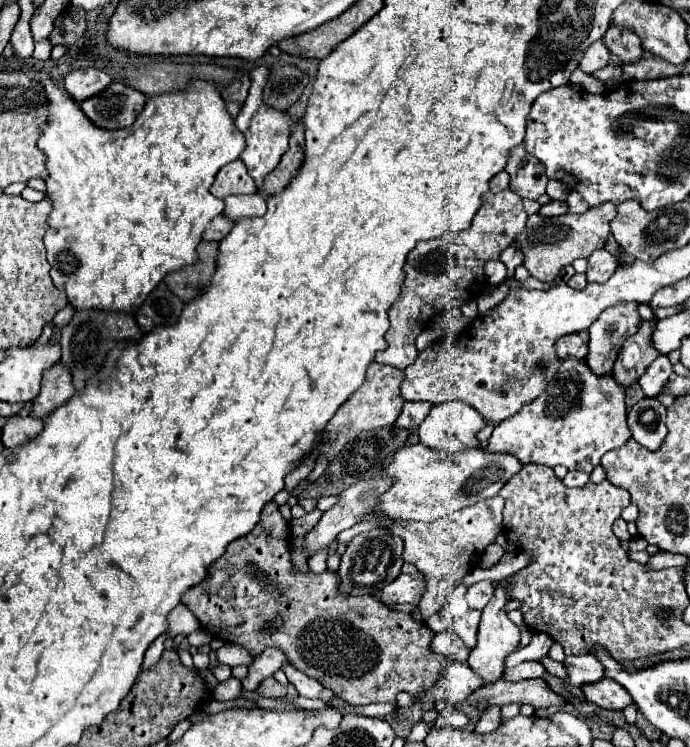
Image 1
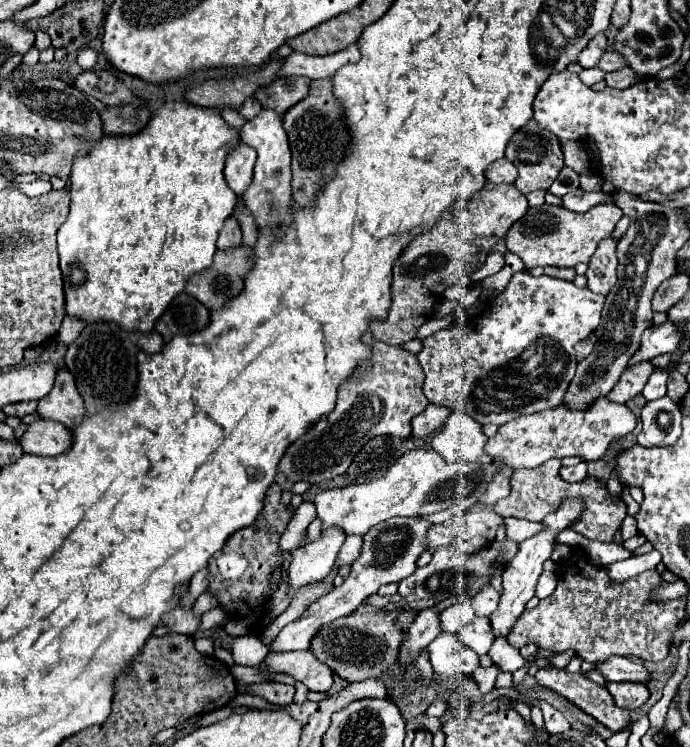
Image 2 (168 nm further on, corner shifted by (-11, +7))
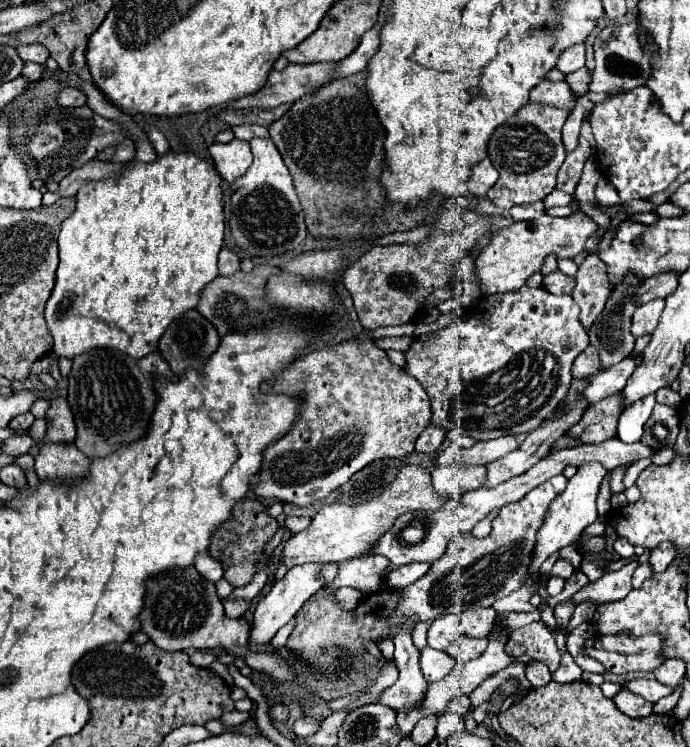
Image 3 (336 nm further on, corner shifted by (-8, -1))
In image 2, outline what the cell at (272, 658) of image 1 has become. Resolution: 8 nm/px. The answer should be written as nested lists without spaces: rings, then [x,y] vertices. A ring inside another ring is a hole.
[[[390,518],[386,522],[380,522],[380,526],[374,526],[372,530],[368,530],[368,534],[364,534],[360,558],[352,564],[352,570],[348,578],[342,582],[342,586],[336,586],[326,596],[312,602],[298,620],[284,626],[280,634],[274,638],[274,642],[270,644],[270,650],[276,650],[276,652],[308,650],[310,640],[320,626],[332,622],[334,618],[350,614],[364,598],[374,594],[380,586],[390,582],[400,582],[406,576],[410,576],[412,570],[416,570],[416,558],[428,548],[426,546],[428,528],[430,524],[418,518]]]

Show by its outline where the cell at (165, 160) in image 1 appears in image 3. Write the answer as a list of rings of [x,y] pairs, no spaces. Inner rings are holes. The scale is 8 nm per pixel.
[[[167,152],[165,156],[159,156],[153,164],[145,162],[129,162],[121,176],[101,180],[101,182],[89,182],[77,192],[77,208],[75,212],[63,220],[61,234],[59,234],[59,268],[55,278],[55,288],[51,292],[51,298],[45,304],[45,322],[49,328],[49,334],[53,336],[53,354],[59,358],[75,358],[79,354],[85,354],[93,348],[109,348],[129,354],[131,358],[139,360],[147,356],[149,352],[155,352],[159,338],[169,328],[169,324],[181,316],[185,310],[191,310],[197,306],[201,298],[201,290],[217,276],[217,256],[223,248],[223,230],[225,230],[225,218],[223,218],[223,194],[221,194],[221,178],[213,170],[213,166],[193,152]]]

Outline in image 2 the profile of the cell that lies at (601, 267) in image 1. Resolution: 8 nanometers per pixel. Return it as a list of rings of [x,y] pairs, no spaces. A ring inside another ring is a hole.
[[[604,238],[588,262],[588,288],[598,294],[608,294],[608,290],[616,284],[616,268],[616,240]]]

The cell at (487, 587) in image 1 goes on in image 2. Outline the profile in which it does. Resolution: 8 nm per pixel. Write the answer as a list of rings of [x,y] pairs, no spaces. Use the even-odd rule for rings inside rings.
[[[488,584],[488,586],[484,586],[484,590],[480,590],[480,594],[476,594],[472,598],[472,606],[478,616],[490,616],[498,606],[498,598],[500,598],[500,594],[492,588],[492,584]]]

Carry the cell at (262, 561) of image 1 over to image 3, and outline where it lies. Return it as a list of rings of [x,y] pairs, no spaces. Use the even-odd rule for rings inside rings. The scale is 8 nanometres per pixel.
[[[243,500],[233,506],[231,520],[223,522],[221,528],[215,530],[215,534],[211,536],[209,550],[215,558],[219,558],[223,562],[225,578],[233,586],[243,586],[257,572],[255,564],[257,564],[257,560],[261,560],[263,548],[273,538],[275,532],[277,532],[277,520],[267,514],[265,506],[261,506],[257,500]]]

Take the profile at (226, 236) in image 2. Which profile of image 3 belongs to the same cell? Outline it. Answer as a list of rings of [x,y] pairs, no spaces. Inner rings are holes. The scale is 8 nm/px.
[[[223,248],[221,254],[219,254],[219,274],[221,276],[229,276],[229,274],[235,274],[239,270],[239,258],[233,250],[229,248]]]

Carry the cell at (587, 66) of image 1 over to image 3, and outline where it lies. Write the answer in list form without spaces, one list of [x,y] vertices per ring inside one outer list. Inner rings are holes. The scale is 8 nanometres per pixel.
[[[575,44],[569,50],[565,50],[559,58],[557,58],[557,70],[561,70],[563,74],[575,72],[579,68],[585,66],[585,46],[583,44]]]

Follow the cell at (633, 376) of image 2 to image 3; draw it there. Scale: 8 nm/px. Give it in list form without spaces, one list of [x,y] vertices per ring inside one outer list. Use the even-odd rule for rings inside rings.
[[[613,394],[613,398],[605,398],[605,402],[589,406],[583,418],[565,434],[577,438],[577,444],[599,444],[609,438],[615,438],[619,416],[621,416],[621,394]]]

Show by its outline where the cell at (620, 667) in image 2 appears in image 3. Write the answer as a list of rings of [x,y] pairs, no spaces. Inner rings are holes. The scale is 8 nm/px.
[[[645,678],[631,680],[631,682],[625,684],[625,688],[631,690],[631,692],[635,692],[635,694],[639,694],[639,696],[643,696],[645,700],[649,700],[649,702],[653,702],[653,704],[673,692],[667,684],[661,684],[661,682],[657,682],[657,680],[645,680]]]

